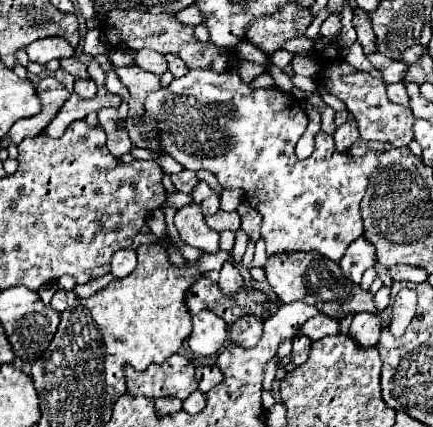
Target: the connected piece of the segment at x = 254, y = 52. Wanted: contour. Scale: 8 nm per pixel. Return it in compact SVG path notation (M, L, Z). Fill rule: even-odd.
M241 41L241 45L237 45L237 55L241 55L245 61L251 61L251 63L257 63L261 67L265 67L265 71L269 73L269 61L267 61L267 55L261 53L259 49L255 49L251 43L247 41Z

